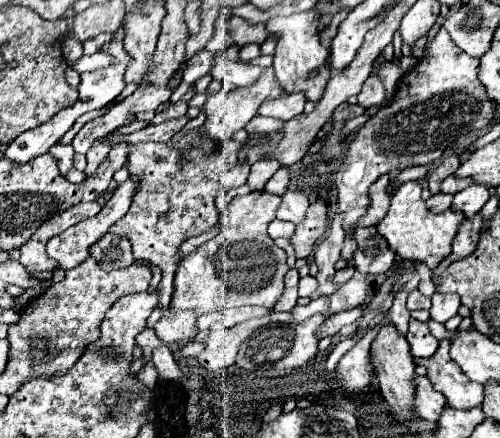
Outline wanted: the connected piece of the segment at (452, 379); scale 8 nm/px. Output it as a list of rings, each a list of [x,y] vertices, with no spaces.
[[[442,339],[438,351],[430,359],[416,361],[428,369],[428,379],[432,381],[434,389],[444,393],[448,405],[454,409],[470,409],[482,403],[484,399],[484,385],[472,383],[462,375],[462,369],[454,359],[450,359],[450,339]]]

